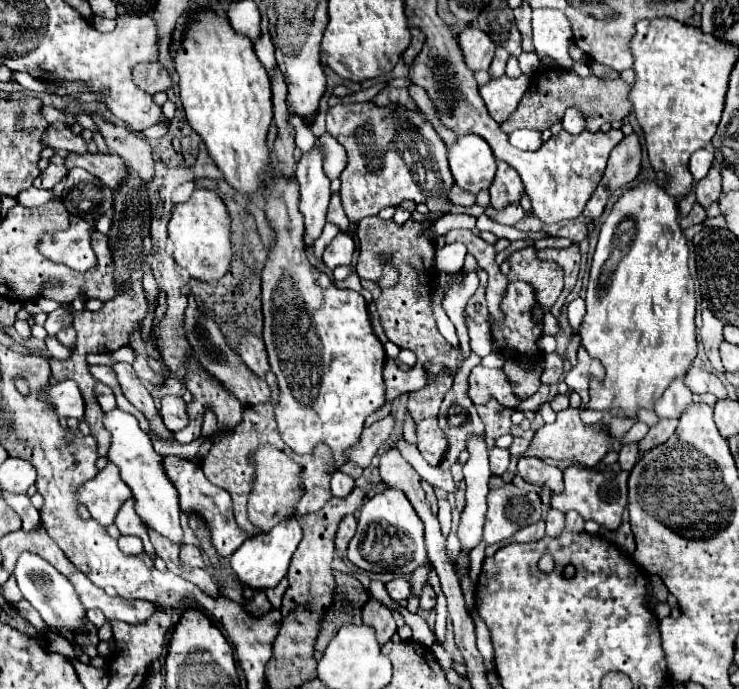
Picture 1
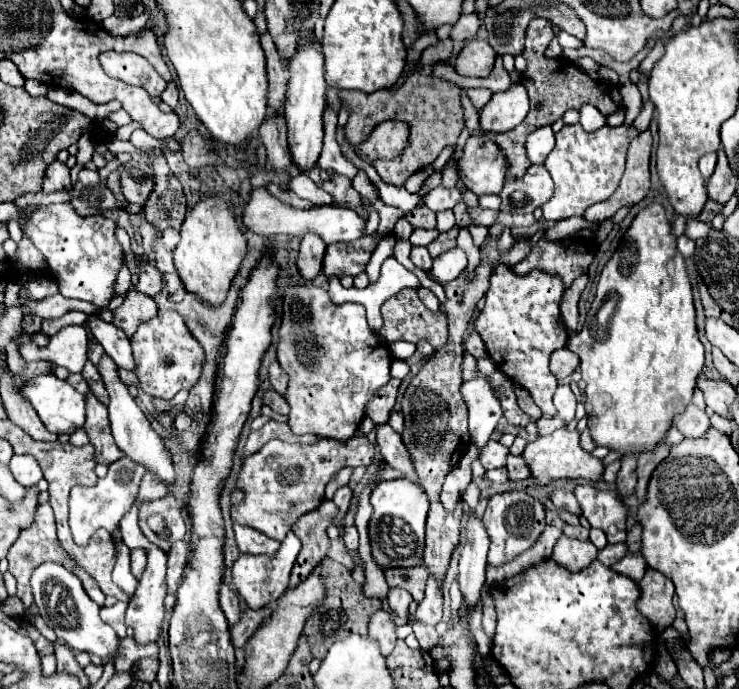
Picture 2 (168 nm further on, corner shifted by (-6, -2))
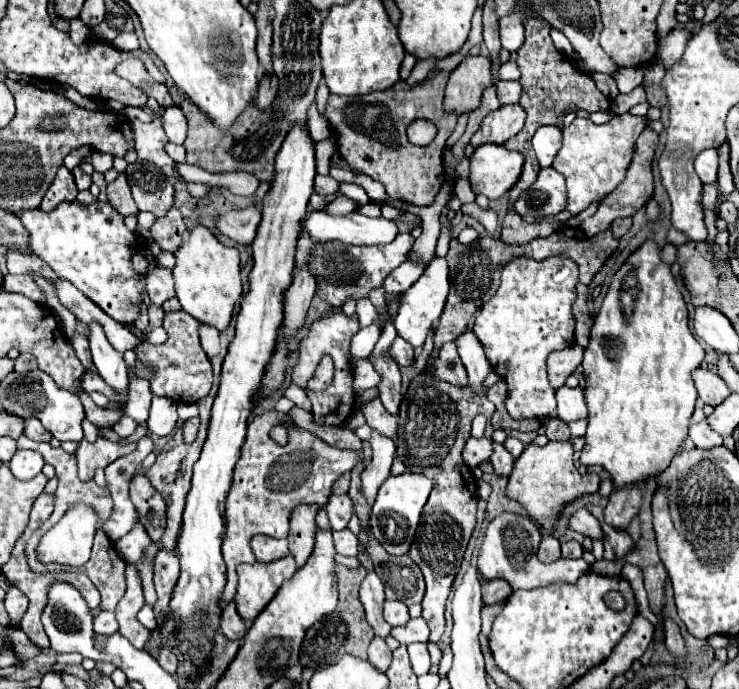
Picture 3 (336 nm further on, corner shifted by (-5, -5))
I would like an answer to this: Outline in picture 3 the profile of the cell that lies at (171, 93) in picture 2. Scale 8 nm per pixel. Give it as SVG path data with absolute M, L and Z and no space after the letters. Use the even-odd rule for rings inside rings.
M169 107L163 111L161 121L163 121L163 129L165 129L169 141L175 145L183 145L185 135L187 135L187 119L185 119L183 111L179 107Z

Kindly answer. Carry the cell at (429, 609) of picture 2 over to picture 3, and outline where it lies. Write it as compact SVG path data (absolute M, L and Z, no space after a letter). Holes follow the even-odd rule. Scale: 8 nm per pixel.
M423 617L409 619L407 625L391 629L391 637L395 637L401 645L411 645L417 641L427 641L429 639L429 627Z

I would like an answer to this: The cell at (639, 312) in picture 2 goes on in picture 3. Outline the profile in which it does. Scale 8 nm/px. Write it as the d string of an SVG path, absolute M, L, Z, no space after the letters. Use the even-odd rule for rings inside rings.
M645 241L617 271L601 311L595 317L591 341L585 349L585 399L589 403L589 425L581 465L601 465L617 487L645 481L669 467L669 459L681 449L697 401L691 373L701 365L705 351L687 325L687 305L675 285L669 265L659 257L655 241Z

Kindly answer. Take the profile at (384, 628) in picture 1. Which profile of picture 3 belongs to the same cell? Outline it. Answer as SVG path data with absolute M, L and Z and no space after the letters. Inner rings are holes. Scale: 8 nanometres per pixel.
M375 637L369 645L369 659L367 659L373 667L377 667L377 671L385 673L389 669L389 663L391 663L391 651L385 643L385 639L381 637Z

